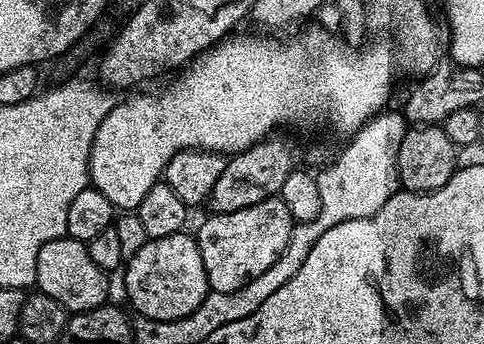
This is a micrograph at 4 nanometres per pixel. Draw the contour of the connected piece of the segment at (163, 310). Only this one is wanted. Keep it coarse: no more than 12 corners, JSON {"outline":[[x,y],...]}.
{"outline":[[150,238],[123,266],[140,317],[191,316],[210,288],[197,239]]}

